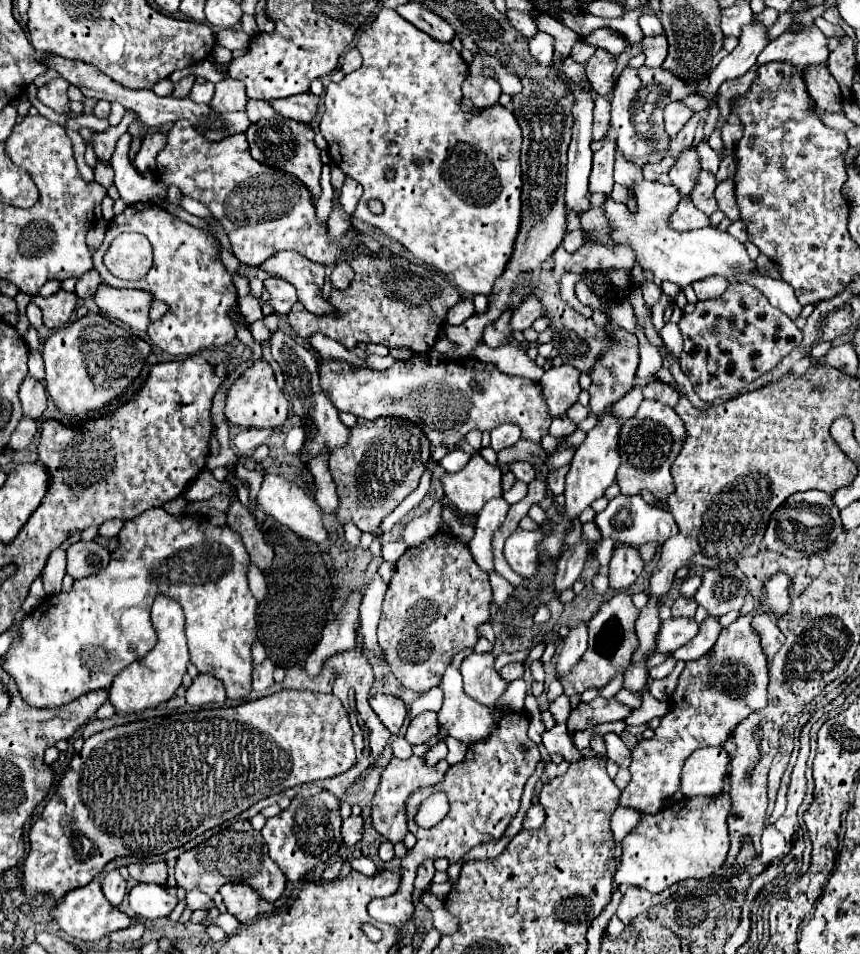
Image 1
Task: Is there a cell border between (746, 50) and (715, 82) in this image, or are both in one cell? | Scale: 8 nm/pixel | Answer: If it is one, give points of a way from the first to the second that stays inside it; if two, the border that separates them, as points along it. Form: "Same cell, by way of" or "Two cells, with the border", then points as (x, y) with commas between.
Same cell, by way of (729, 68)

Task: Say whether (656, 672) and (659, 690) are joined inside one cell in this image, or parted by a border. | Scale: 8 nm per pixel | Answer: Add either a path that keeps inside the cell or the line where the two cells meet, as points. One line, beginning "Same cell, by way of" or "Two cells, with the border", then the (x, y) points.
Two cells, with the border (649, 678), (651, 678), (652, 680), (662, 680), (667, 678), (673, 672), (676, 666), (676, 660)

